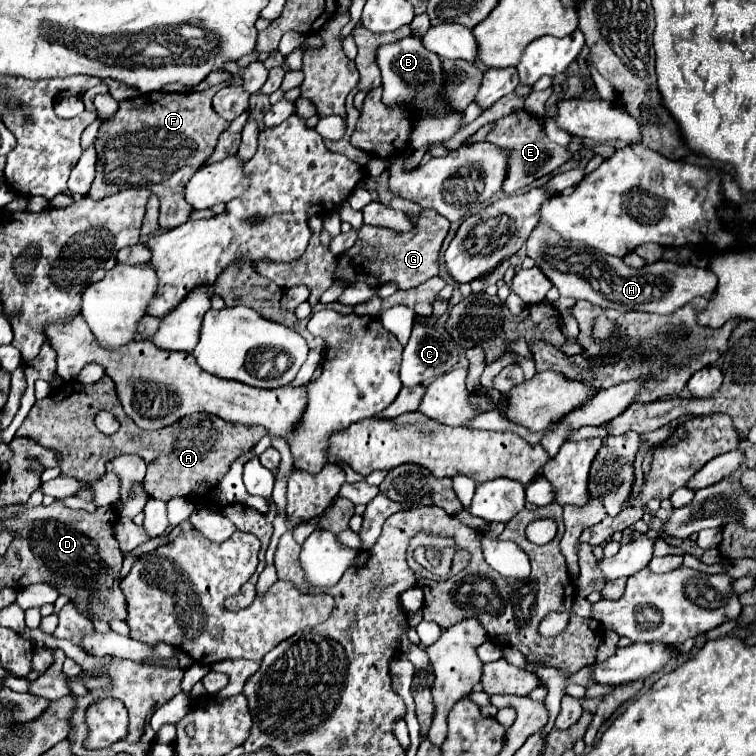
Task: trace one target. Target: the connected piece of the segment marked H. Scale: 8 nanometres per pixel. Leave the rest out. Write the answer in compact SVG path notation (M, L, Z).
M538 225L532 231L526 241L526 249L528 257L532 257L542 273L558 287L560 295L586 299L602 309L668 315L690 303L694 297L712 295L716 291L716 275L712 275L708 269L668 261L650 263L642 269L630 269L620 257L604 255L592 249L584 249L584 245L562 241L560 235L556 235L548 225Z

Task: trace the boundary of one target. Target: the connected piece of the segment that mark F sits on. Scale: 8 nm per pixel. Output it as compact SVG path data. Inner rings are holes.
M210 87L198 93L164 93L164 91L152 91L148 95L138 95L136 99L126 99L120 103L118 113L104 121L98 129L98 137L94 141L98 159L96 159L96 179L90 187L88 197L92 199L104 199L108 195L114 195L118 191L130 189L130 187L146 187L160 199L160 227L172 229L188 221L188 201L184 197L186 183L194 175L194 171L214 153L216 141L222 135L222 131L228 129L228 121L218 117L212 109L212 97L220 87ZM180 171L180 183L170 183L174 175Z

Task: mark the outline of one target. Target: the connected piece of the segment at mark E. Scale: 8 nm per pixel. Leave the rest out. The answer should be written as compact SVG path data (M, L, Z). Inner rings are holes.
M516 111L508 117L498 119L494 131L486 137L486 141L510 151L508 175L506 175L506 181L504 181L504 187L502 187L506 193L516 193L516 191L528 187L530 183L534 183L536 179L540 179L544 175L550 175L562 163L566 163L572 155L566 147L560 147L560 145L552 143L542 131L542 119L530 115L528 111Z

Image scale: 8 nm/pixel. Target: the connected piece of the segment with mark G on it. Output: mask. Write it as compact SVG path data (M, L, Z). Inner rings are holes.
M422 209L420 219L414 225L414 231L402 233L398 237L392 235L390 229L364 225L358 231L358 241L350 247L350 255L346 251L344 255L338 257L336 277L342 279L344 283L364 281L368 285L396 283L398 289L418 287L420 283L438 275L440 247L442 247L444 237L448 235L448 227L450 227L448 219L444 219L442 215L436 215L436 211L428 211L428 209ZM348 257L350 257L350 263L348 263Z

